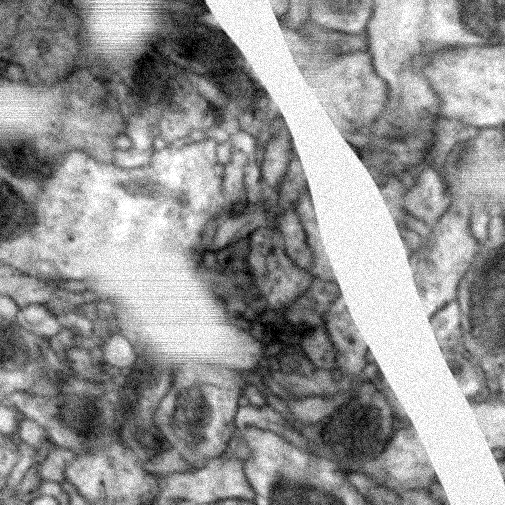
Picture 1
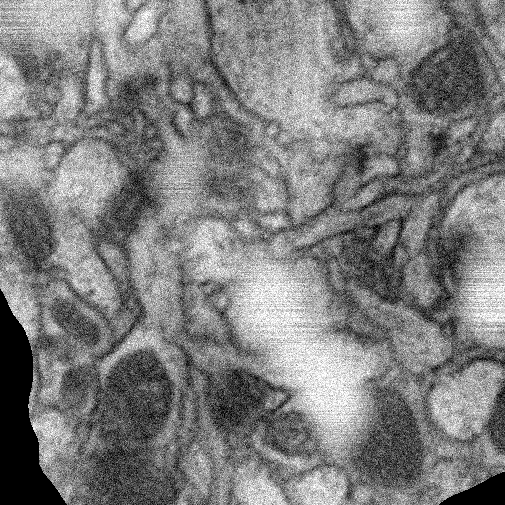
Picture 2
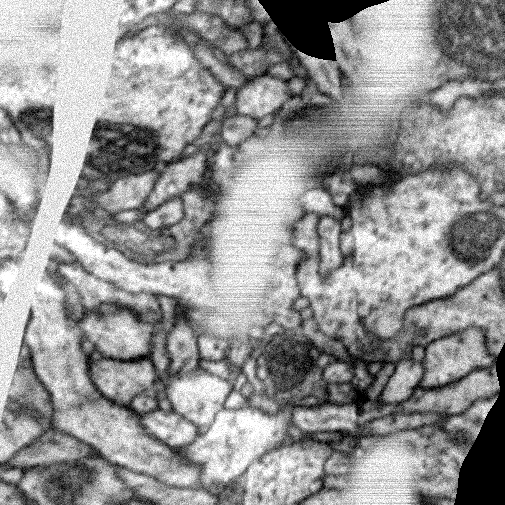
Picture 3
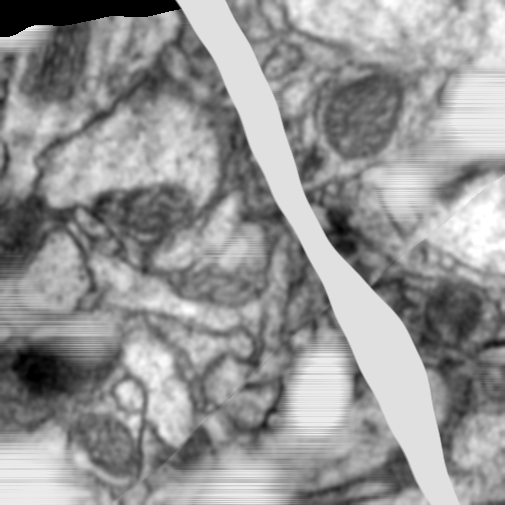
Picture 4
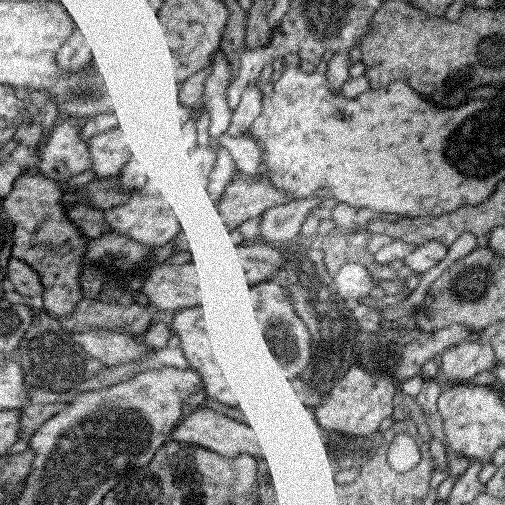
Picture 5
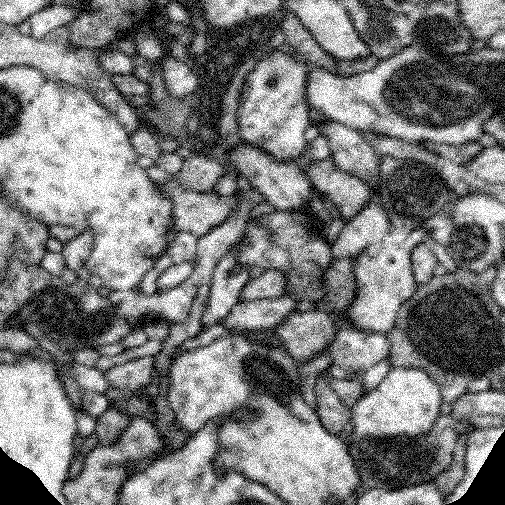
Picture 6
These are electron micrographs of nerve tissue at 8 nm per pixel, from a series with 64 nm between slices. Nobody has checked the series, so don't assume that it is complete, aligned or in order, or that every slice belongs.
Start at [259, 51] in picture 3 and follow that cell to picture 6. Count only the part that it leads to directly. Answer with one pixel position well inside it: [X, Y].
[133, 406]

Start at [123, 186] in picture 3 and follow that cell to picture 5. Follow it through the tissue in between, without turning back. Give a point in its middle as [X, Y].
[66, 155]

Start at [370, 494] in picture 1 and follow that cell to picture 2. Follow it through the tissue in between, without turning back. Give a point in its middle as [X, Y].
[190, 422]

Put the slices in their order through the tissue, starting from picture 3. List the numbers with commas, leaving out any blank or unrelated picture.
3, 4, 2, 6, 5, 1

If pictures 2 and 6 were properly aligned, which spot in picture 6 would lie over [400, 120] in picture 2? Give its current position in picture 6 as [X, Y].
[100, 286]

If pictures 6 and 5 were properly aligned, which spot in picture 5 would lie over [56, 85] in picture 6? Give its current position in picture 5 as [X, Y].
[453, 203]

